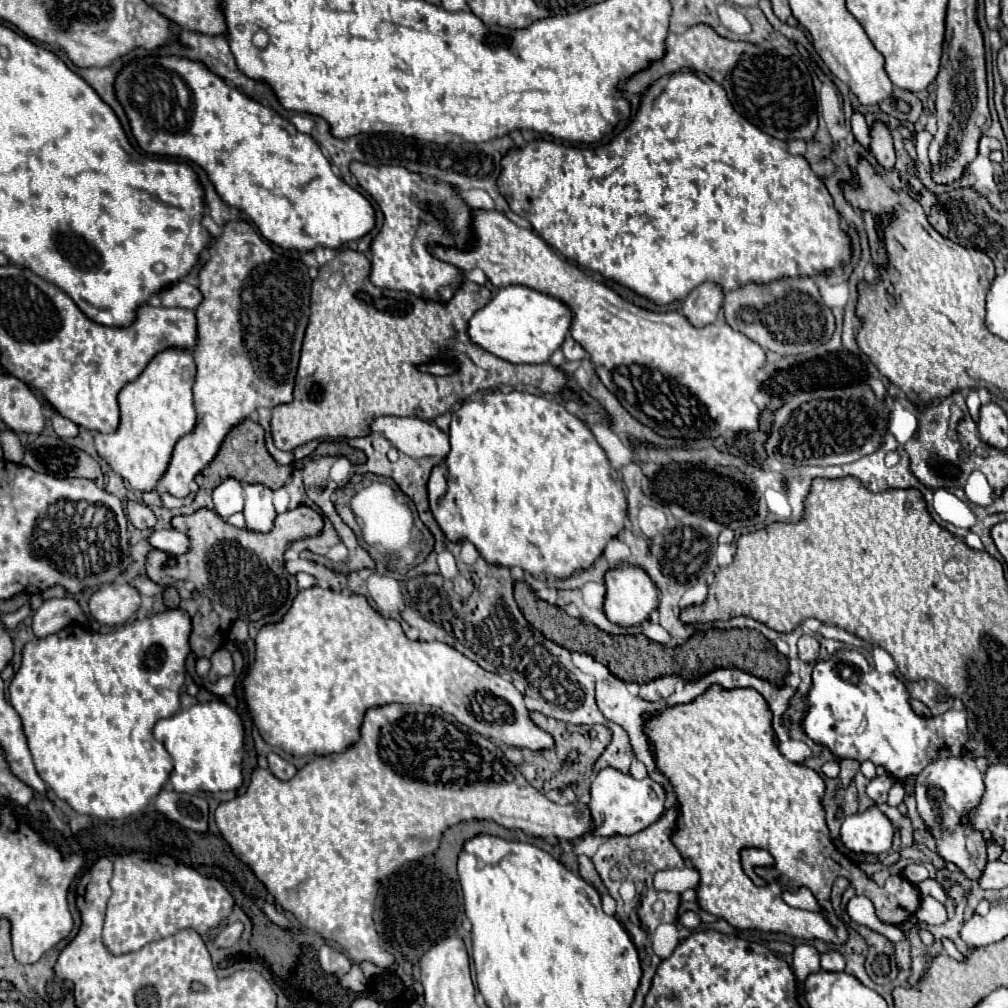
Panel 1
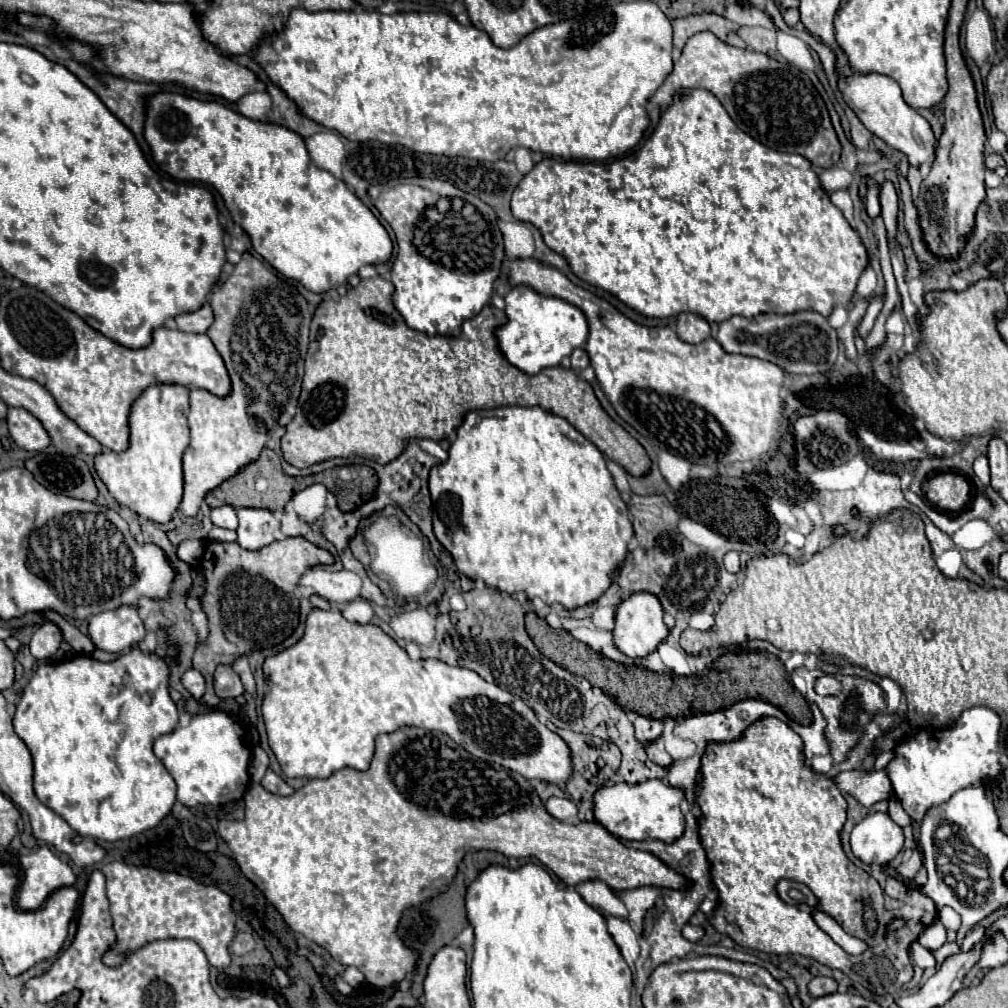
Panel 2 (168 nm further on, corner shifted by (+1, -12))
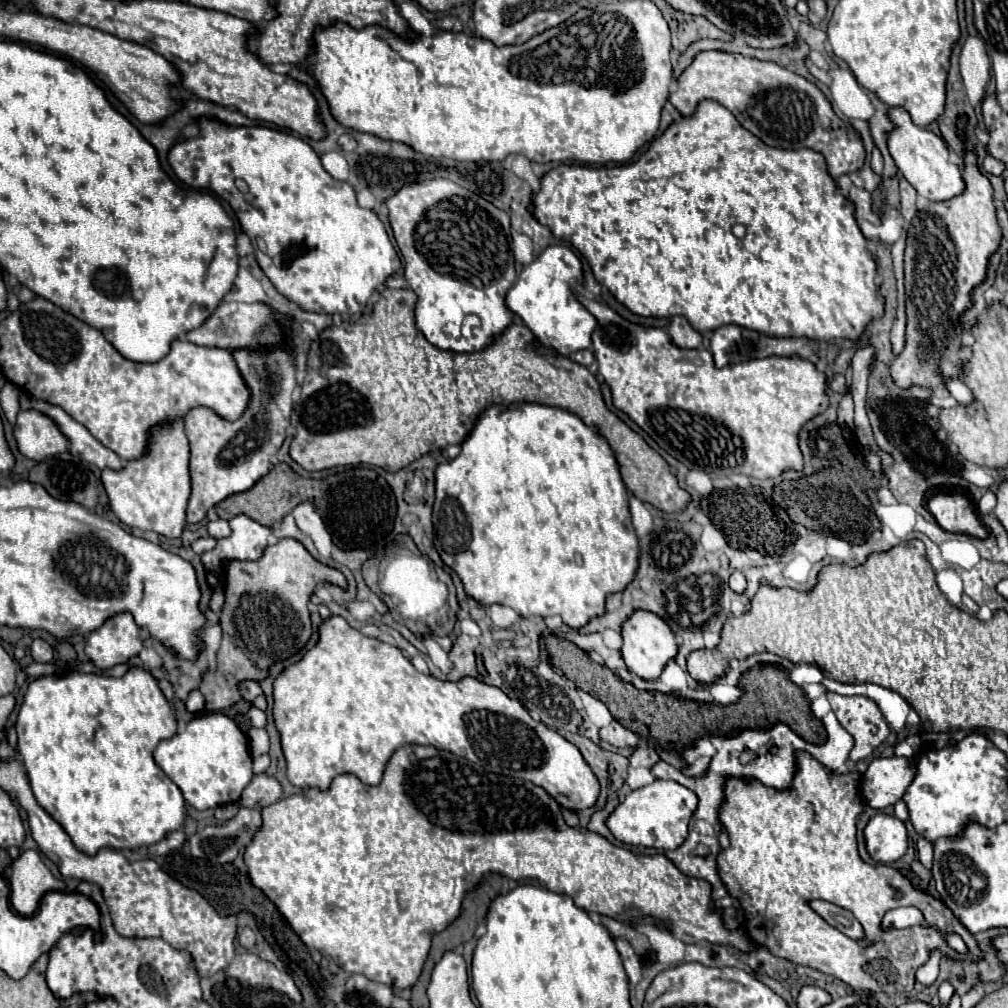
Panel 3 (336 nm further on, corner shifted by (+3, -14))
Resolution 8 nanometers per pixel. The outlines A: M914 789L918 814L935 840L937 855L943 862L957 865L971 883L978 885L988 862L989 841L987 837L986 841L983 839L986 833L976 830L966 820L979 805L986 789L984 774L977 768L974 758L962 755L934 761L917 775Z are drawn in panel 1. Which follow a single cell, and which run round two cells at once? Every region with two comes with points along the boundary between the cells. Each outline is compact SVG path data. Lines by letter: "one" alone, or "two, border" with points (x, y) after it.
A: one

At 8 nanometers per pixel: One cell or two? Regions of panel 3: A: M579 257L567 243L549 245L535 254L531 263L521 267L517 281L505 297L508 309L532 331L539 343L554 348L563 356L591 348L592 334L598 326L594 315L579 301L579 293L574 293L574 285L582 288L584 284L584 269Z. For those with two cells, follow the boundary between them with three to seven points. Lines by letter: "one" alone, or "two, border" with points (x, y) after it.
A: one

